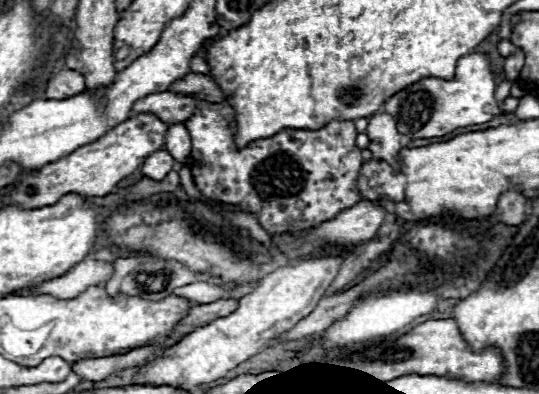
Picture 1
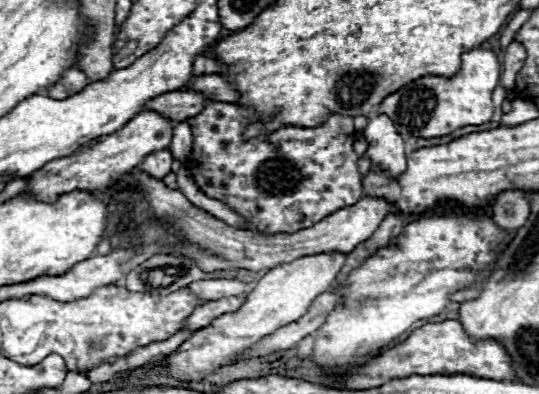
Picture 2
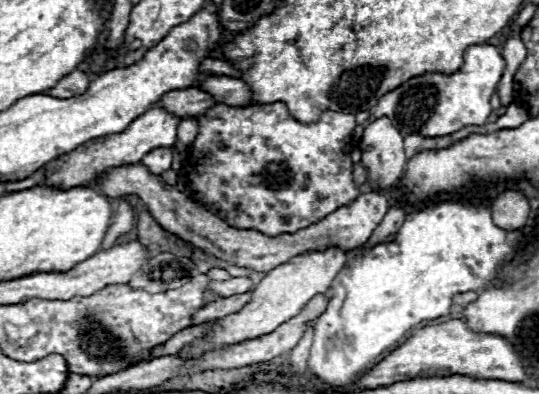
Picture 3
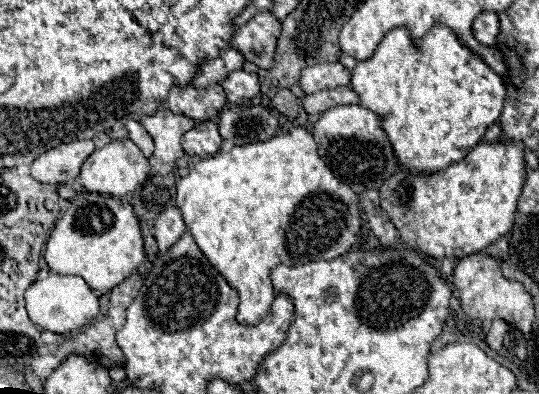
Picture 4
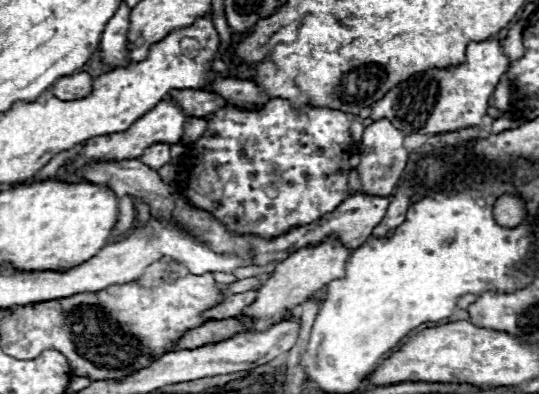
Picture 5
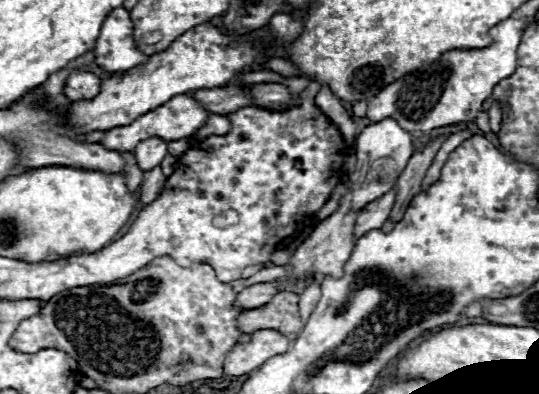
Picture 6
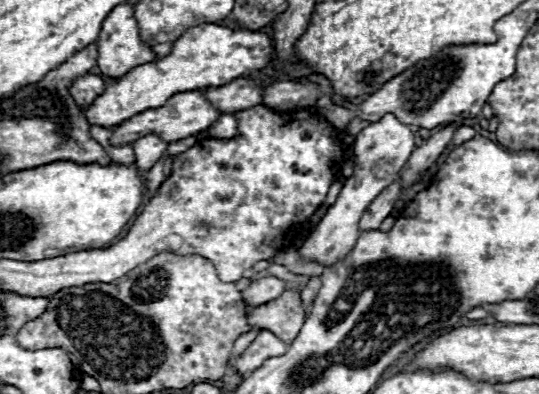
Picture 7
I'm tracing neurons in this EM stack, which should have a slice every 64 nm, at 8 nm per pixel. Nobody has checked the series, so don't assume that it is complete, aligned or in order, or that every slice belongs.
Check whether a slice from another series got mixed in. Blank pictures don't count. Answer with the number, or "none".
4

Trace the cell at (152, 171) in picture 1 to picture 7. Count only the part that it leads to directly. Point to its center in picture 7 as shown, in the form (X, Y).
(149, 149)

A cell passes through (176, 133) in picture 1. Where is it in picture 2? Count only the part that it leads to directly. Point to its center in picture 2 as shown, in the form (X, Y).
(183, 140)

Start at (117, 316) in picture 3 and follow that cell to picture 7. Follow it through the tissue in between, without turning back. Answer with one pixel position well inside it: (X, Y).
(172, 322)

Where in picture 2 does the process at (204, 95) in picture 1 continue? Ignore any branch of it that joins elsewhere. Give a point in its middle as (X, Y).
(216, 88)

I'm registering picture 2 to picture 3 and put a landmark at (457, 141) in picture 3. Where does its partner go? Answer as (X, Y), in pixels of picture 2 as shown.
(457, 141)

